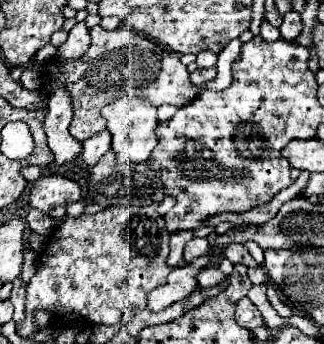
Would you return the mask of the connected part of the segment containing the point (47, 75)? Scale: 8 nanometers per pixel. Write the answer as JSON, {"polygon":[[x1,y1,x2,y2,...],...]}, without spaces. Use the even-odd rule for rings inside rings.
{"polygon":[[96,26,90,30,92,44,88,52,78,60,60,62,56,58,44,64,42,80,52,80,68,88,74,104,74,120,70,126,70,134,84,142,86,138,106,128,106,120,102,118,100,110,124,96,126,92,138,94,140,98,152,102,154,106,172,104,172,106,186,106,196,96,196,88,190,82,190,74,180,58,170,52,168,48,160,46,158,42,136,34,132,28,116,28,112,32]]}

